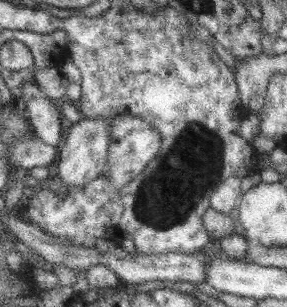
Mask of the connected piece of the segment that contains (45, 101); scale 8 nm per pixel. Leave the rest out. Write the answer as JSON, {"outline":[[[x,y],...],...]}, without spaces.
{"outline":[[[28,81],[23,86],[23,95],[19,102],[35,126],[39,144],[58,146],[62,140],[63,116],[59,101],[50,98],[36,81]]]}

